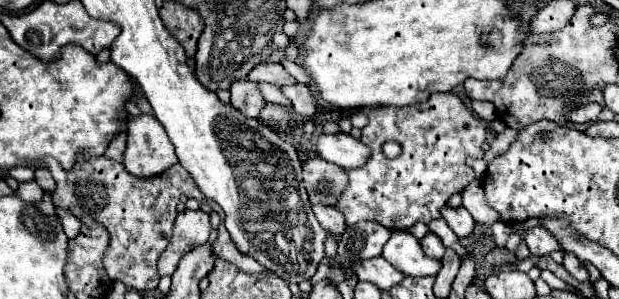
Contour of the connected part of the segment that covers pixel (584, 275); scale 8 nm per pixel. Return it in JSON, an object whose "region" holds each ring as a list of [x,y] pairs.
{"region":[[[570,253],[564,255],[562,265],[564,265],[566,271],[568,271],[572,277],[576,277],[578,281],[582,281],[582,283],[588,281],[588,269],[586,269],[586,267],[576,259],[576,257],[570,257]]]}

